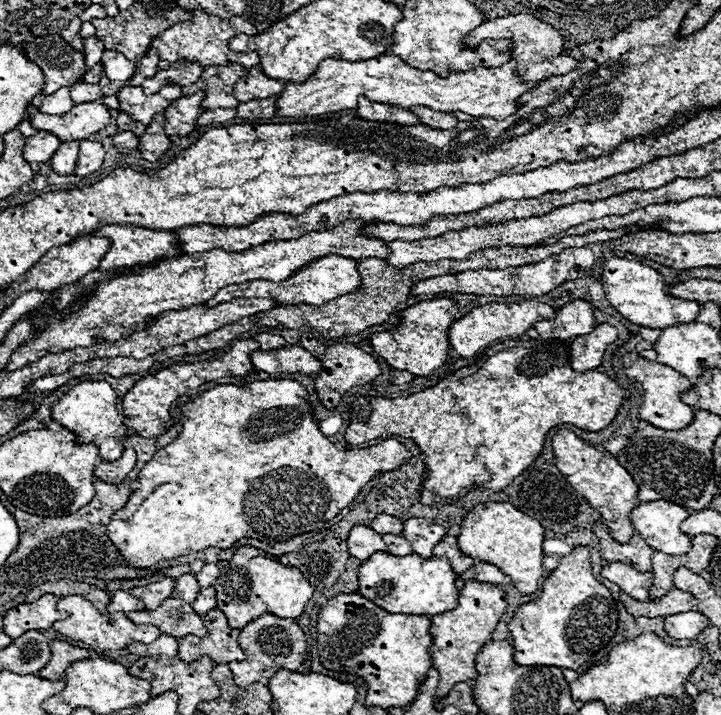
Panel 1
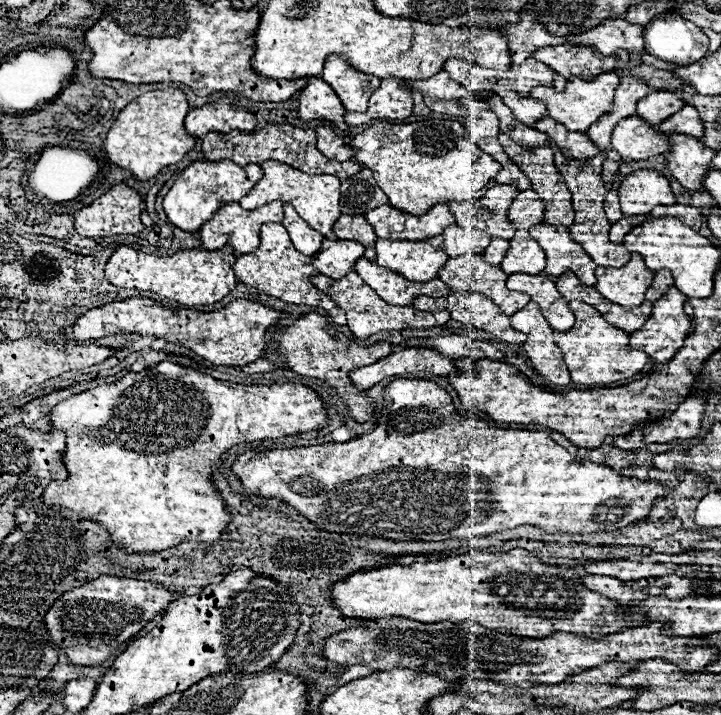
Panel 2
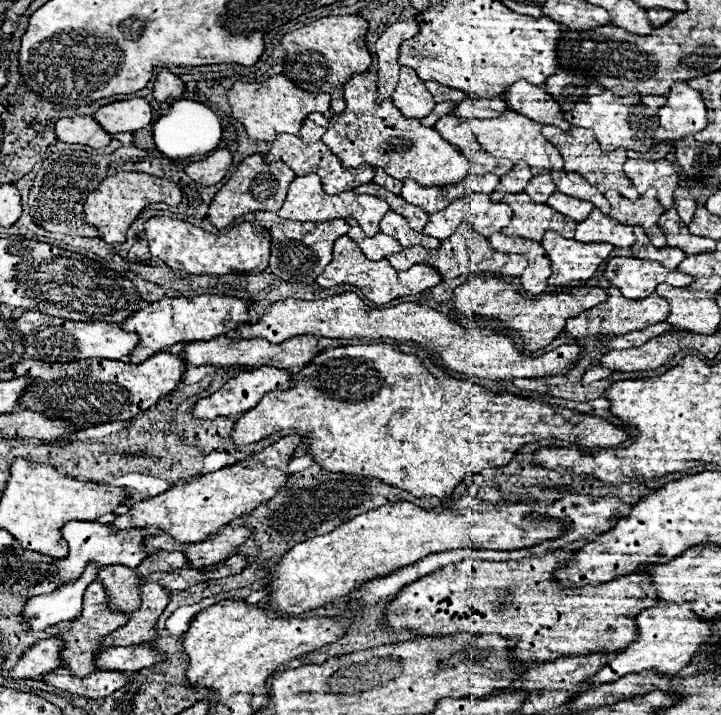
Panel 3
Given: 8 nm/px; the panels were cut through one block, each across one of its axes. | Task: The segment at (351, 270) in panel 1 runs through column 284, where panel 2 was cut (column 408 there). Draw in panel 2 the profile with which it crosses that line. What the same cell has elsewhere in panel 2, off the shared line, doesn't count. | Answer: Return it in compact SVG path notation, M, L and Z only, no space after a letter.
M360 258L356 262L356 272L382 300L386 300L392 306L410 306L416 296L442 298L448 294L448 286L442 280L416 284L366 258Z

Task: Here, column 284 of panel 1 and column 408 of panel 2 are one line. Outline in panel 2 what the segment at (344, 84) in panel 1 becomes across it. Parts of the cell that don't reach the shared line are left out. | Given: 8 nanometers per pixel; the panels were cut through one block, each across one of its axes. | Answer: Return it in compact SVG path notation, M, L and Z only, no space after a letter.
M384 78L376 92L372 92L368 110L364 114L348 112L344 120L350 126L360 126L370 120L408 118L412 114L412 106L412 90L406 86L406 82L398 78Z

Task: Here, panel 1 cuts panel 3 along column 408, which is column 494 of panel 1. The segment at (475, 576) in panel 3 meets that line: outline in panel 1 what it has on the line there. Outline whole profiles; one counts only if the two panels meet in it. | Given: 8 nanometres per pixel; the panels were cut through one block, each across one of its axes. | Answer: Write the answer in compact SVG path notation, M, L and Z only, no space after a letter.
M466 580L458 590L458 606L454 610L432 616L432 666L440 672L440 684L436 688L436 698L450 694L456 682L468 682L478 676L474 668L474 658L480 648L490 640L496 624L506 612L506 594L496 584Z

